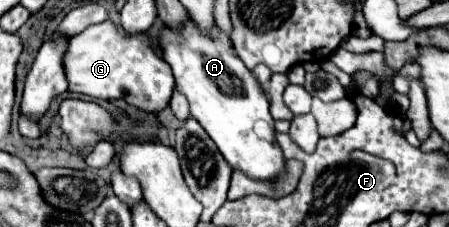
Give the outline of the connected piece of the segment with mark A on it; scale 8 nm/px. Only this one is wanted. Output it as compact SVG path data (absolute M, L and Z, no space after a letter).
M192 22L180 32L166 28L158 38L164 50L164 60L174 70L176 86L190 102L190 114L210 134L232 170L262 182L282 176L286 172L286 158L276 144L274 118L268 110L268 98L254 74L232 52L230 36L216 28L212 30L212 40L204 38Z

